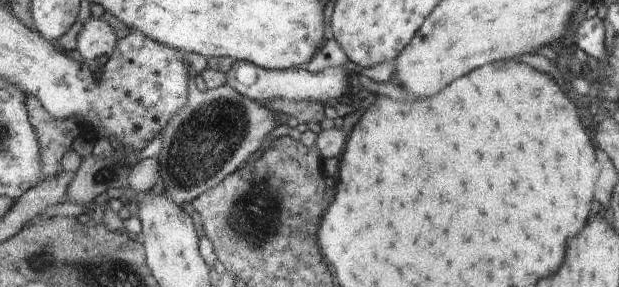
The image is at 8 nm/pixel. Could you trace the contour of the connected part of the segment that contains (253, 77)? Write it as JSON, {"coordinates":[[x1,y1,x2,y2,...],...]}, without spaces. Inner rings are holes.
{"coordinates":[[235,61,235,64,225,74,227,85,231,85,233,90,258,103,271,99,296,101,307,99,326,104,327,101,342,96,347,86,345,78,349,67,329,67,317,74,313,74,303,69,280,71,277,69,264,69,250,62]]}

